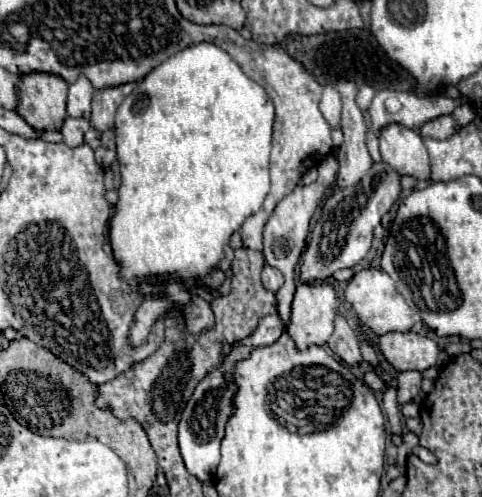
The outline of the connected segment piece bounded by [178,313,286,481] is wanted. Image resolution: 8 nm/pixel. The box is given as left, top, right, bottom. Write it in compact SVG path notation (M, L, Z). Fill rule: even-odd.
M278 313L262 317L260 323L258 323L258 327L248 337L244 337L238 343L234 343L226 351L226 355L222 357L220 365L214 367L196 385L196 391L192 393L190 401L186 403L186 407L182 411L180 425L178 425L180 453L182 453L182 459L186 463L186 469L196 479L200 479L200 481L212 481L214 475L216 475L216 469L218 469L218 463L220 463L220 441L226 435L226 423L228 423L228 419L234 413L234 395L238 391L238 385L236 385L236 379L234 379L234 375L236 375L236 363L248 359L250 353L254 349L258 349L258 347L274 345L282 337L284 331L286 331L286 325L284 325L284 321L280 319Z

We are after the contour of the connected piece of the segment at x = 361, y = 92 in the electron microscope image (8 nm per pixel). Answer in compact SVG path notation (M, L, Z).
M362 85L362 87L358 89L358 97L356 97L358 107L360 107L362 111L366 111L366 109L370 107L374 95L376 95L376 89L372 89L372 87L368 87L368 85Z

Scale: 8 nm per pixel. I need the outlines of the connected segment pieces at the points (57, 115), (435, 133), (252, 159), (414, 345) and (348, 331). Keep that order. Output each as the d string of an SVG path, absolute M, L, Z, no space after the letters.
M54 73L20 75L16 113L38 131L60 131L66 119L68 83Z
M444 115L440 119L434 119L430 123L426 123L420 133L426 135L426 137L432 137L432 139L448 139L450 135L456 133L456 121L452 115Z
M198 43L198 45L192 45L192 47L186 47L184 51L178 51L176 55L168 57L166 63L154 67L144 79L136 81L136 91L138 93L130 93L118 107L116 111L116 125L114 125L114 131L116 131L116 159L118 159L118 165L120 165L120 175L122 175L122 185L118 189L118 203L116 203L116 213L110 221L110 245L112 245L112 251L114 251L114 257L118 259L120 263L120 275L122 279L128 279L130 283L134 283L136 277L146 277L146 275L154 275L154 277L160 277L164 273L170 273L174 275L176 279L172 279L170 283L164 283L164 297L158 297L158 299L150 299L146 297L144 303L140 305L138 313L136 313L136 321L134 321L134 327L132 327L132 335L130 335L130 341L134 345L142 343L154 321L160 317L158 313L168 313L168 301L174 301L174 303L188 303L190 301L190 293L186 291L188 285L192 285L194 279L198 279L200 275L206 275L210 273L218 261L224 257L222 253L222 247L228 243L230 235L242 227L242 223L254 215L268 191L270 191L270 173L268 173L268 167L270 167L270 149L272 149L272 125L274 125L274 103L272 99L268 97L268 93L264 91L262 85L258 85L254 79L250 79L242 67L224 51L220 49L218 45L214 43Z
M412 331L382 335L380 351L398 373L402 371L424 373L426 369L438 363L440 355L440 347L434 339L426 335L416 335Z
M336 315L334 319L334 333L328 341L328 347L332 349L334 355L338 355L348 365L356 365L362 361L356 331L348 325L348 321L342 315Z

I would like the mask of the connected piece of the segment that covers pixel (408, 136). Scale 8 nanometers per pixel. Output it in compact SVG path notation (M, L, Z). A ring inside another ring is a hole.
M388 125L380 131L382 159L400 175L416 177L418 181L430 179L430 159L416 129Z

